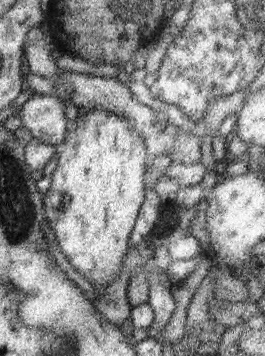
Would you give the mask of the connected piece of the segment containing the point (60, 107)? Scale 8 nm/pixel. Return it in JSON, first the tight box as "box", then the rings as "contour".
{"box":[17,93,70,146],"contour":[[[34,93],[22,105],[17,116],[34,139],[55,146],[63,143],[69,132],[70,123],[64,112],[65,107],[64,100],[52,94]]]}

